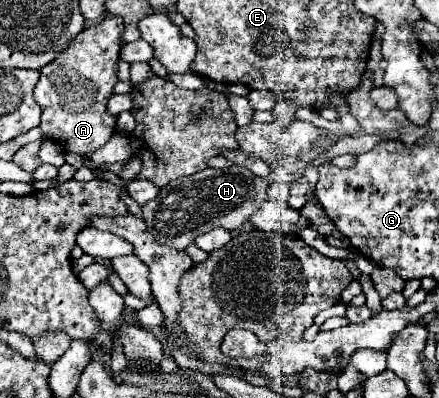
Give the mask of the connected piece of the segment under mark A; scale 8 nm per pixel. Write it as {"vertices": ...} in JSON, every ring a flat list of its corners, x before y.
{"vertices":[[105,17,103,23,83,29,83,33,75,41,71,41,71,45,61,53,61,57,57,57,49,65,45,65,45,69,40,70,39,83,35,85,35,101,43,109,41,129,47,139,57,141,67,151,87,155,97,147,101,147,103,143,107,143,107,139,115,131,115,117,107,113,107,99,111,97,113,85,117,83,115,73,117,73,117,61,121,49,121,41,119,41,121,33,123,33,121,17]]}

